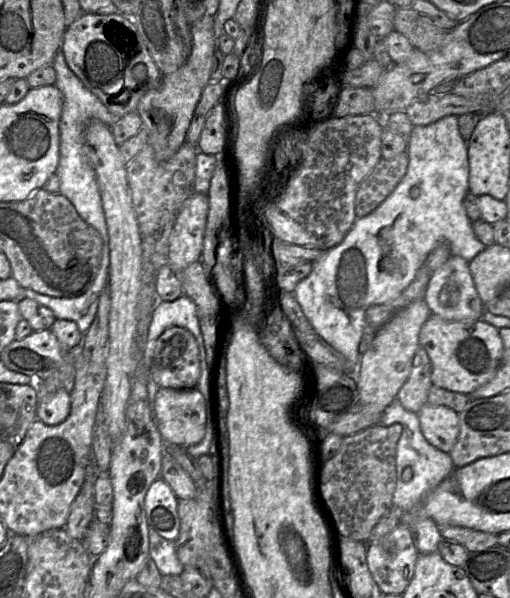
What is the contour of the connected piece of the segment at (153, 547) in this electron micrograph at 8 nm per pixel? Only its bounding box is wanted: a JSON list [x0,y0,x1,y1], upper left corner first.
[149,528,185,576]

